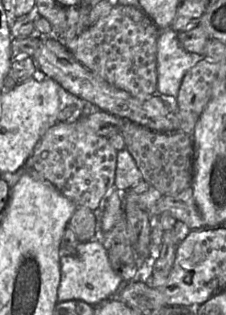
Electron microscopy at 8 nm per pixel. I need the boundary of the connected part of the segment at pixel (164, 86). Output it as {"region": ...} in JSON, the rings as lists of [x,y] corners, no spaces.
{"region":[[[171,27],[159,29],[157,39],[157,92],[177,97],[182,80],[202,56],[186,51]]]}

